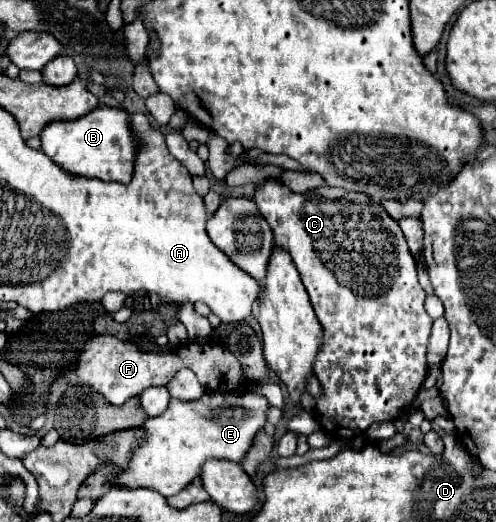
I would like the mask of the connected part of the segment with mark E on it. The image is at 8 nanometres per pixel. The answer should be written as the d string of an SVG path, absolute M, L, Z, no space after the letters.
M216 391L216 393L206 393L206 397L200 399L200 401L170 399L164 415L150 417L144 423L144 439L142 439L140 447L132 449L130 463L128 463L126 469L114 469L112 471L114 473L112 483L116 487L128 487L128 489L136 489L136 487L152 489L152 491L158 491L164 497L176 495L194 477L198 477L200 467L206 459L216 457L216 459L226 459L226 461L240 463L244 453L250 449L250 445L254 441L254 435L266 423L266 407L268 407L268 401L264 397L258 397L258 395L252 395L252 393L246 393L244 397L236 397L232 393Z

